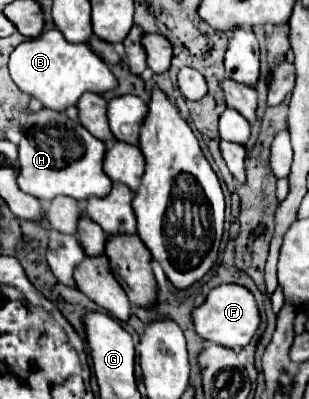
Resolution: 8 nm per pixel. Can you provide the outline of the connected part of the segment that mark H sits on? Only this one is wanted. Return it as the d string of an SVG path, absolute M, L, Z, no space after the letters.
M41 108L27 116L25 138L21 138L19 152L19 174L17 184L23 192L49 202L63 194L75 200L87 200L91 196L105 196L111 190L111 180L103 174L105 144L89 134L79 122L63 116L57 110Z

